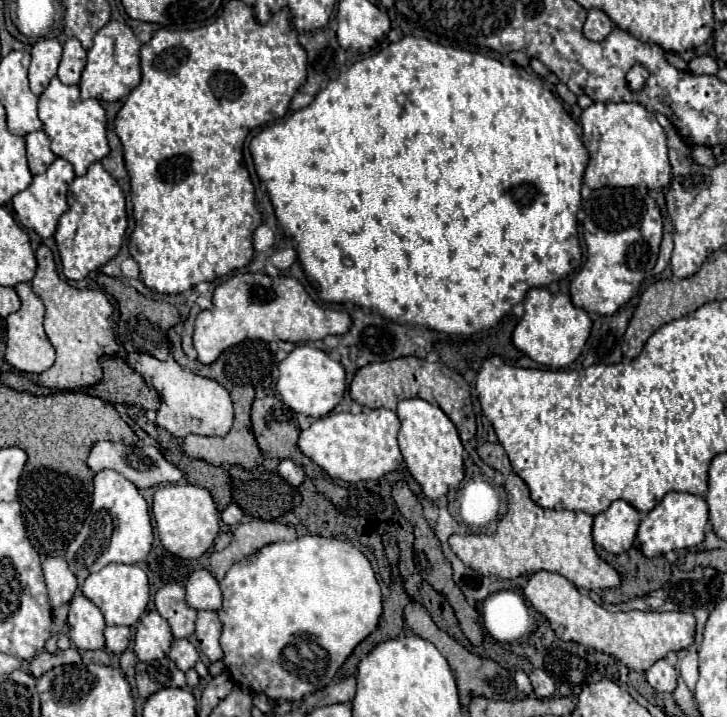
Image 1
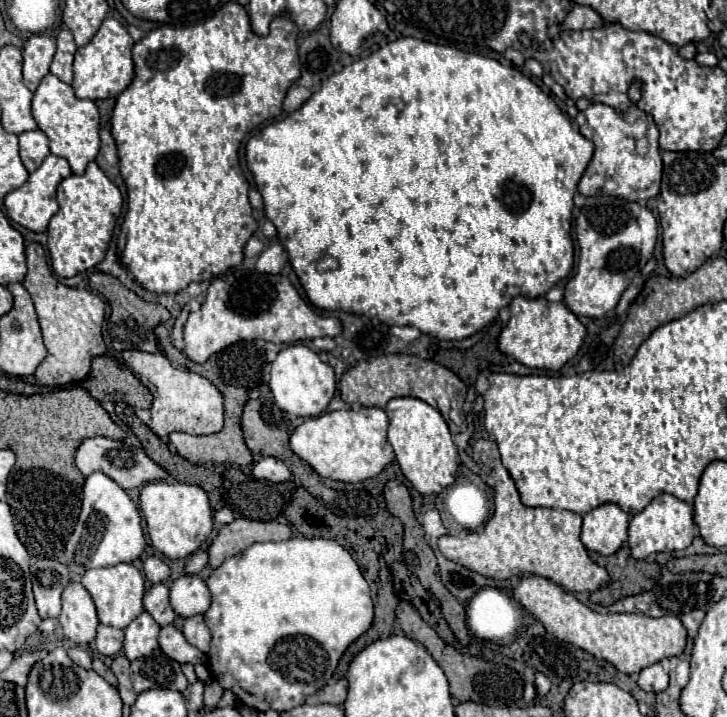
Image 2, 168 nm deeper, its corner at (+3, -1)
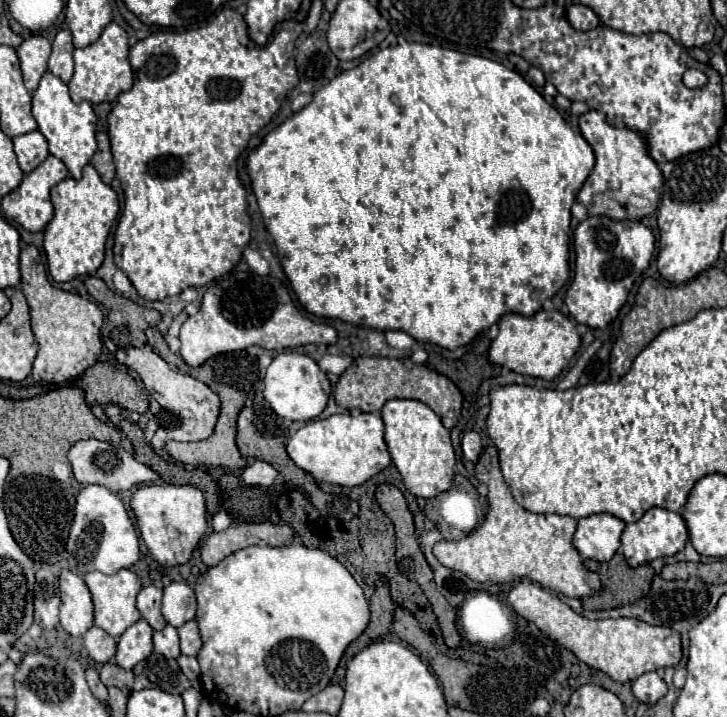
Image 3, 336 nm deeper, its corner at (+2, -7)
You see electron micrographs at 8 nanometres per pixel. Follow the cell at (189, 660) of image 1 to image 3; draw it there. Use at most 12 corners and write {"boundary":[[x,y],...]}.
{"boundary":[[165,625],[153,633],[155,653],[181,655],[177,629]]}

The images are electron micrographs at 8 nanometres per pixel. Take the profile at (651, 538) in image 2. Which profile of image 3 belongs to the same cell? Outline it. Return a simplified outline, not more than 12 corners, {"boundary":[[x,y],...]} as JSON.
{"boundary":[[653,507],[621,535],[631,567],[671,557],[689,537],[679,513]]}

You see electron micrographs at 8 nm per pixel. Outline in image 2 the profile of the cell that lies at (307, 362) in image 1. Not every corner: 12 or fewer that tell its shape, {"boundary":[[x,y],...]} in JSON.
{"boundary":[[296,343],[272,363],[270,391],[282,411],[316,417],[336,375]]}

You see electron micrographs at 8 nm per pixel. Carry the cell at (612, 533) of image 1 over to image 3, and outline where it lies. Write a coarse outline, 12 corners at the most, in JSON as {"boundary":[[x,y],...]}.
{"boundary":[[609,513],[577,521],[575,549],[609,561],[625,523]]}

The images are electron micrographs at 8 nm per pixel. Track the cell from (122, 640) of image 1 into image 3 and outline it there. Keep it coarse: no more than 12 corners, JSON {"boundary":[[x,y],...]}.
{"boundary":[[99,627],[85,633],[87,655],[111,661],[117,641]]}

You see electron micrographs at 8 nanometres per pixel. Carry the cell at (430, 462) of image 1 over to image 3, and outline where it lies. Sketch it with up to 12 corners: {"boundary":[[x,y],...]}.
{"boundary":[[415,399],[383,405],[385,443],[407,491],[455,475],[449,431]]}

